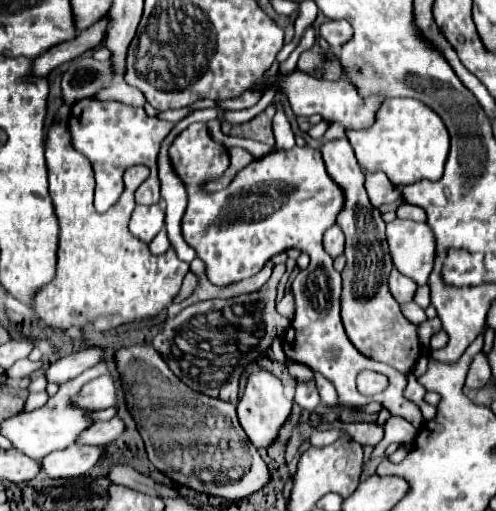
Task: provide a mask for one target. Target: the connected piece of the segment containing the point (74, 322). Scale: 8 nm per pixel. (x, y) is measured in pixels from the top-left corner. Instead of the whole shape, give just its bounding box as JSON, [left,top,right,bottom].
[33,122,189,332]

